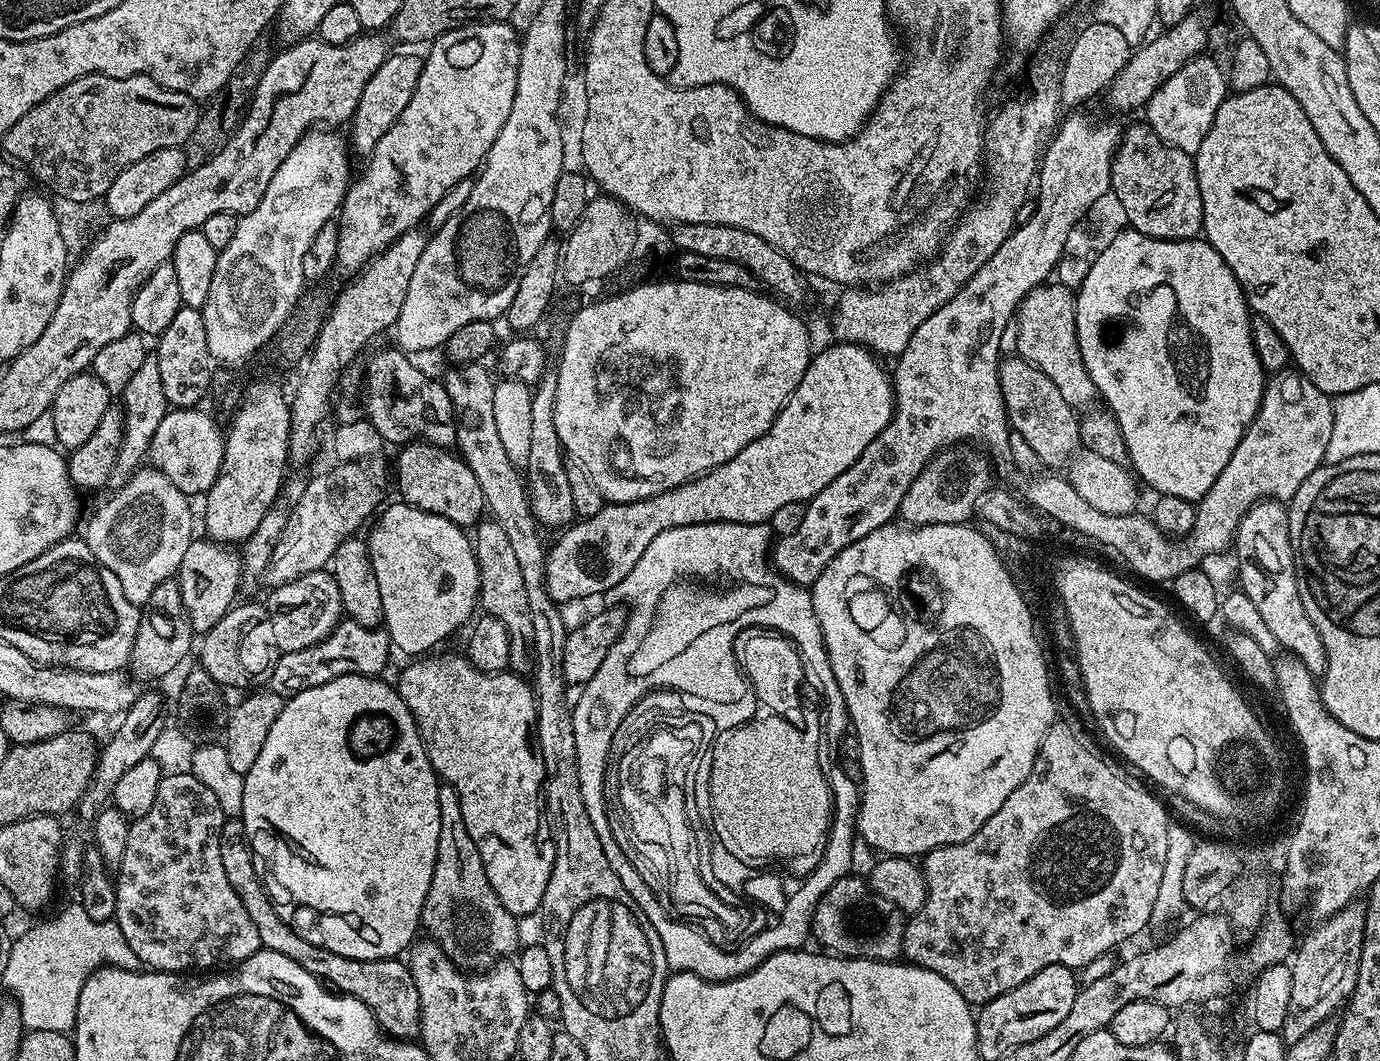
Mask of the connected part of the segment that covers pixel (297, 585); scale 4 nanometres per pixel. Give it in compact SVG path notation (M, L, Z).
M328 570L294 578L294 582L286 582L271 589L267 595L266 607L270 626L274 626L274 642L279 646L281 653L306 650L322 642L335 630L344 616L338 582L334 582L331 571Z

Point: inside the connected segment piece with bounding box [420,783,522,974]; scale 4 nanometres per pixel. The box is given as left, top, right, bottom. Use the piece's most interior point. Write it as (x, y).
(462, 914)

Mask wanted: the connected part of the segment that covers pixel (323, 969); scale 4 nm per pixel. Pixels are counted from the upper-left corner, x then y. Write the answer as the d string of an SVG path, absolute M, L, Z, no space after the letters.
M239 818L225 819L220 835L220 845L222 846L222 867L226 869L226 878L230 881L230 886L234 886L234 894L242 898L242 906L246 906L246 914L250 914L250 919L254 922L254 927L258 929L258 938L261 945L267 951L274 954L282 954L290 958L290 962L298 962L311 976L323 978L337 993L345 996L353 996L356 1000L361 1000L365 1006L372 1011L372 1016L377 1024L387 1035L393 1038L403 1038L409 1042L415 1041L420 1035L420 1003L418 1002L418 986L412 977L411 967L407 963L403 964L403 959L393 958L390 960L359 960L358 958L346 958L342 954L334 954L323 943L315 942L311 944L304 936L299 936L282 917L279 916L274 907L261 873L258 871L257 861L252 855L252 849L248 847L248 835L244 829L244 822Z

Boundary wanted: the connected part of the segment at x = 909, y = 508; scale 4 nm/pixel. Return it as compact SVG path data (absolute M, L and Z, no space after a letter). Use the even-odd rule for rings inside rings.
M960 450L937 452L922 474L910 482L910 490L902 494L898 513L905 525L921 528L931 524L966 524L973 519L978 497L993 487L994 468L983 455L980 457L976 452L968 452L963 456L956 451Z

